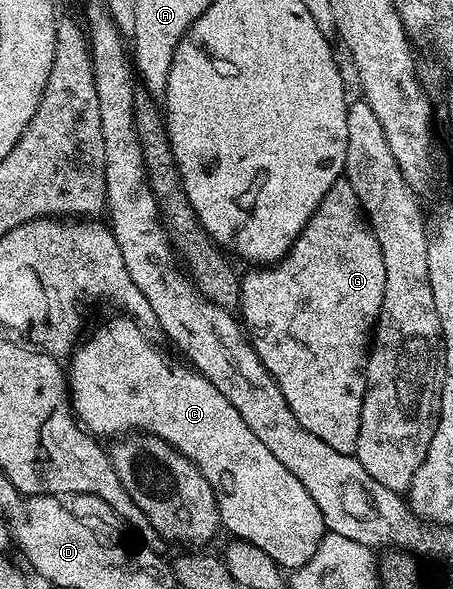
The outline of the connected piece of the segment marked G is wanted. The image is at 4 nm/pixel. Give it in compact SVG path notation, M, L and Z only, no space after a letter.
M340 178L328 193L324 193L324 201L316 209L316 213L308 221L308 225L300 233L300 237L290 246L290 251L273 265L262 265L257 269L250 269L247 275L243 274L240 279L240 323L244 328L249 340L254 345L254 352L260 357L264 369L276 381L280 393L284 393L284 401L288 401L288 409L315 437L320 437L324 445L332 445L336 453L345 455L354 454L356 441L360 437L360 417L362 416L362 402L366 392L366 357L372 346L374 327L378 323L380 305L384 301L384 253L380 253L380 241L376 241L376 233L366 221L362 213L362 203L356 197L356 189L346 178Z

